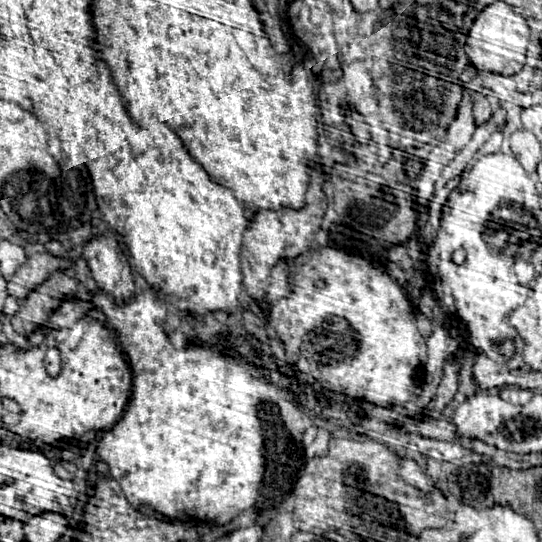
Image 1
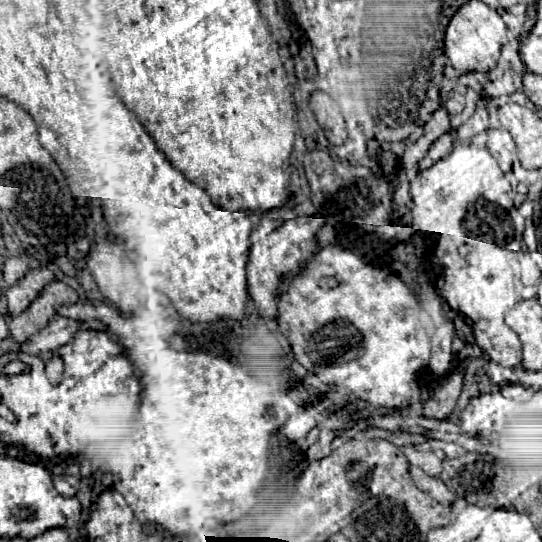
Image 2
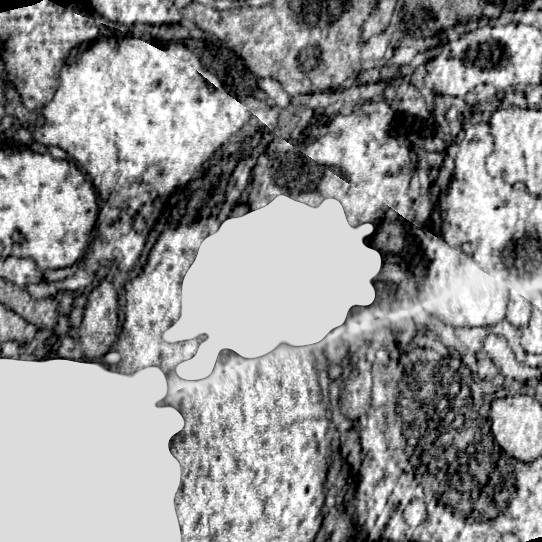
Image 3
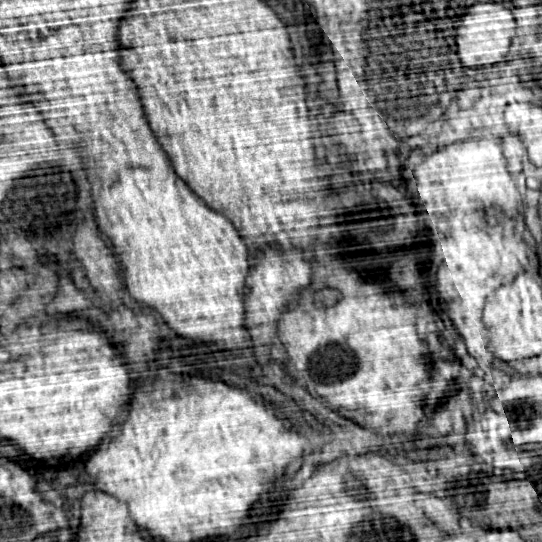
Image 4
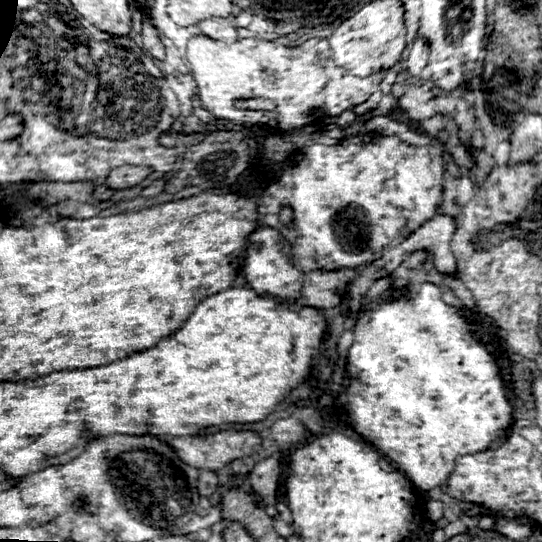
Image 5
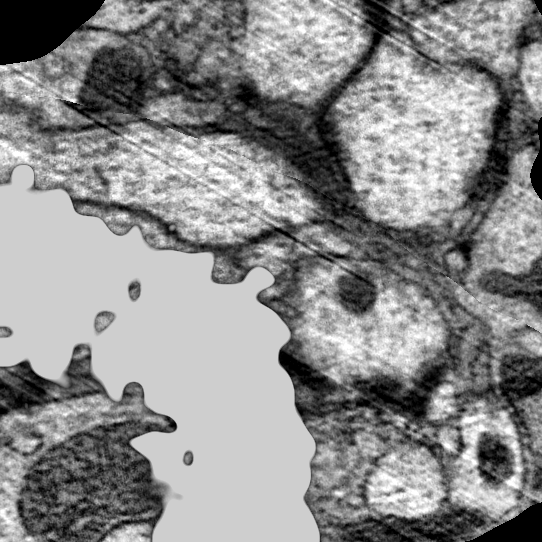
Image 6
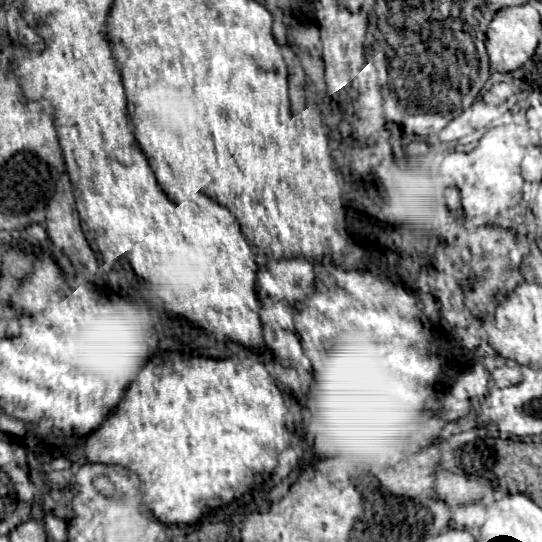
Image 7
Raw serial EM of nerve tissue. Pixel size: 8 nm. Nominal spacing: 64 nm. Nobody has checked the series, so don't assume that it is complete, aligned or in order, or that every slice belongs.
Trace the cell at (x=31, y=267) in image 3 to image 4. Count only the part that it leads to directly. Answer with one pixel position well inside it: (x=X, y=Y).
(x=26, y=340)

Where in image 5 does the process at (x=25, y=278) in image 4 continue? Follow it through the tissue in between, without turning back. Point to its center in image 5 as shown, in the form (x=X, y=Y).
(x=236, y=537)

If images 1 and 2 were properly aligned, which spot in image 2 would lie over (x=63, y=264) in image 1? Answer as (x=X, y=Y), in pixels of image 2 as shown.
(x=68, y=279)

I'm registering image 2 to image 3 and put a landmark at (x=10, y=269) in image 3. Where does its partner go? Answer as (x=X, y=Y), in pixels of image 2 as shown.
(x=36, y=340)

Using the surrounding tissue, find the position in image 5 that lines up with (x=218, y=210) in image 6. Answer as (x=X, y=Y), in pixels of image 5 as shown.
(x=239, y=329)

